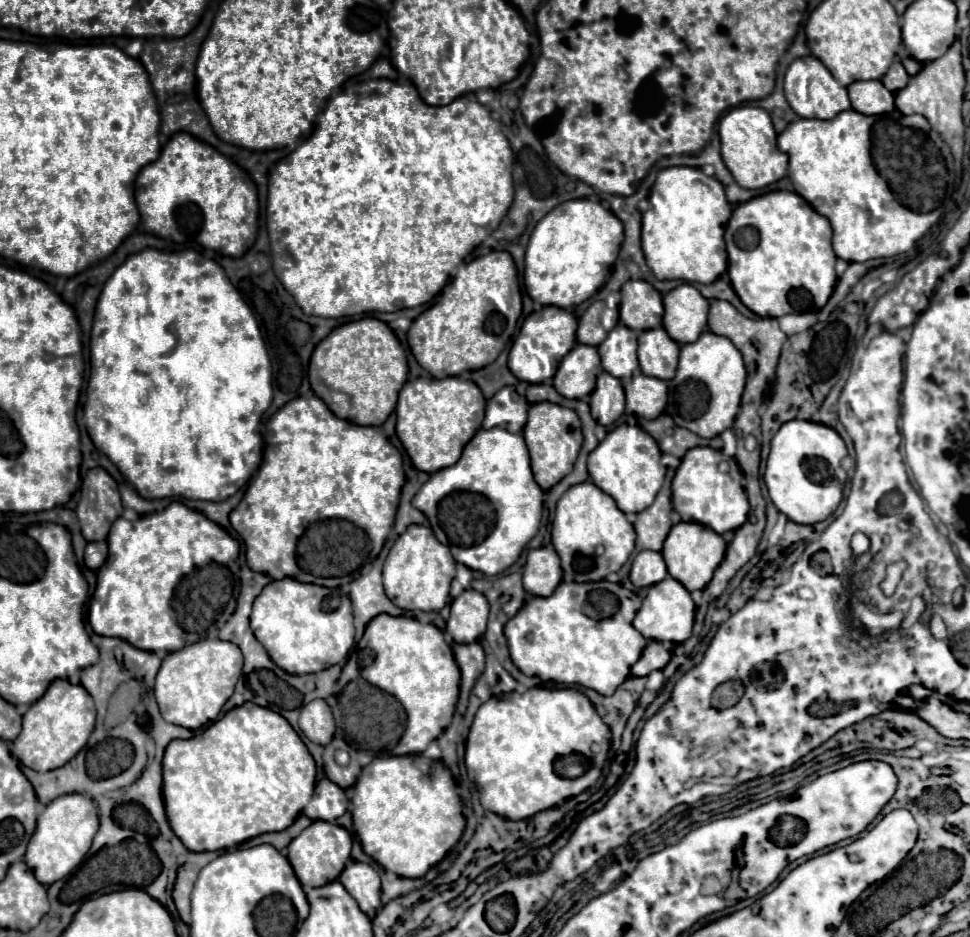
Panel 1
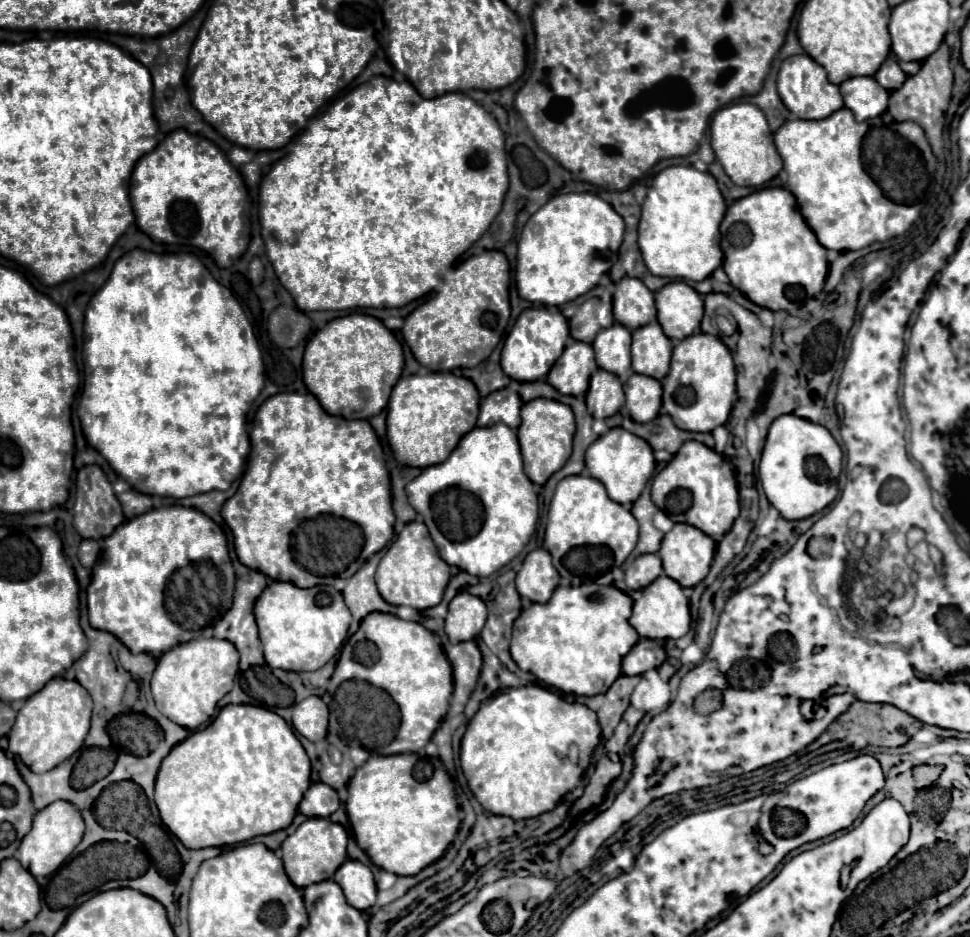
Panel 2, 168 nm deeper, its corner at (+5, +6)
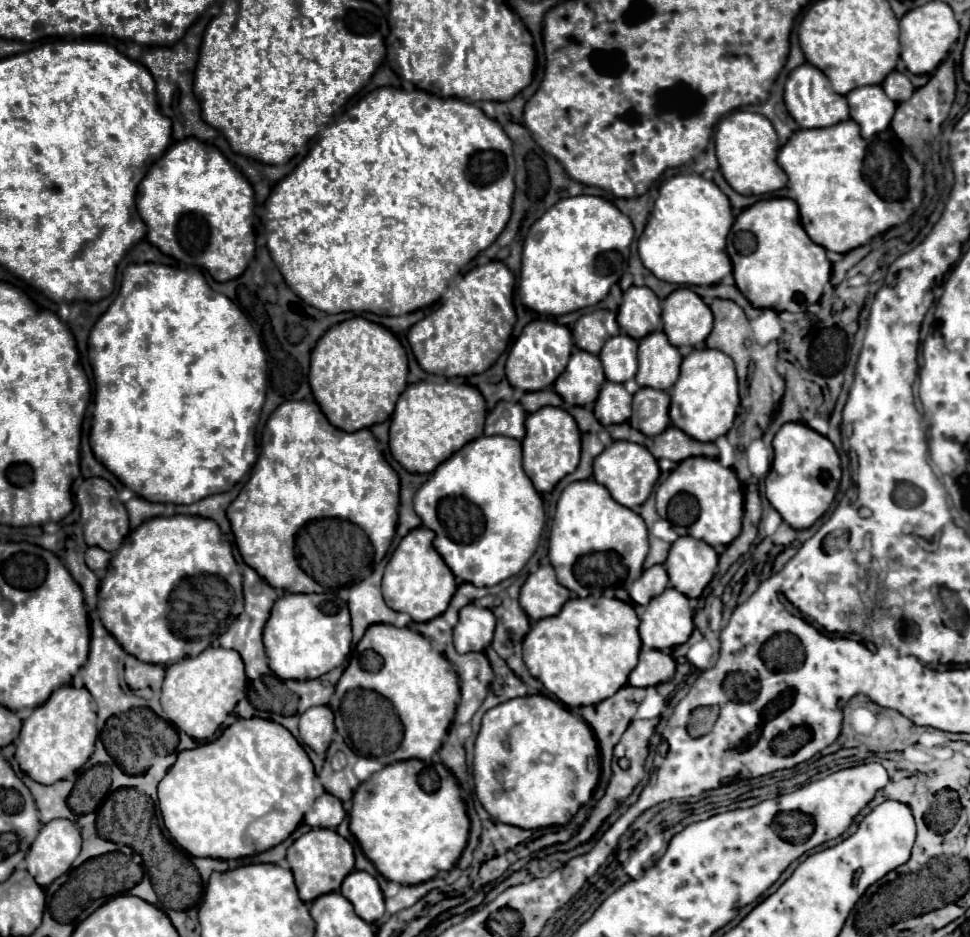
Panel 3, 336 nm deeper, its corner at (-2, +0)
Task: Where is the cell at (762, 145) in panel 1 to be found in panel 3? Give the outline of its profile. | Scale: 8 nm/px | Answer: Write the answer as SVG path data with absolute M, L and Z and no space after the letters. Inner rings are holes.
M742 110L732 112L726 118L722 118L722 122L718 124L714 142L716 142L716 156L720 162L720 170L726 182L730 182L730 186L738 190L738 194L758 196L784 188L788 178L786 172L776 162L780 148L778 136L772 122L766 116Z

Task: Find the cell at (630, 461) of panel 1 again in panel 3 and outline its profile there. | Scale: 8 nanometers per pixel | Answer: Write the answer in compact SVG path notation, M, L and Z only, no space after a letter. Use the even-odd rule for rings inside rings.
M616 440L608 448L604 448L604 452L594 460L594 480L606 486L610 496L626 508L640 506L650 496L658 476L660 476L660 468L656 458L644 446L634 442Z

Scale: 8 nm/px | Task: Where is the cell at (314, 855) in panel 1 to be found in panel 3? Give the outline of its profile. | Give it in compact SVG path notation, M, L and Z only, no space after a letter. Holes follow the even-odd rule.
M314 828L314 830L302 834L288 848L286 860L288 860L290 870L294 874L300 898L304 902L312 902L314 898L318 898L322 894L340 890L342 878L346 878L346 874L350 874L354 870L354 848L352 848L352 844L346 838L342 838L334 830Z

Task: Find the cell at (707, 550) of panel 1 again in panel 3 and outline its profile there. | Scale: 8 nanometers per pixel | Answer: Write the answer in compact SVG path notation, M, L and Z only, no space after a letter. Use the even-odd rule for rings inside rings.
M680 536L668 554L666 570L670 584L688 598L698 598L718 566L716 550L696 538Z

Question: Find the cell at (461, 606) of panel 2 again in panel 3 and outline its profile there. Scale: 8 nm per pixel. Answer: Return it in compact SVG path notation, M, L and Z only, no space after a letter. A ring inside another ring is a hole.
M468 604L460 610L460 620L454 626L454 648L460 654L484 652L492 642L496 618L490 610Z

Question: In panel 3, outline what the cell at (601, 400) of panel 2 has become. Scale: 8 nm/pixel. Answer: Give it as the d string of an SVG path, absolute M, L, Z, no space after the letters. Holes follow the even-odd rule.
M604 382L600 396L594 404L594 416L602 426L612 426L626 422L632 414L630 410L630 398L632 394L626 392L622 384L616 382Z

